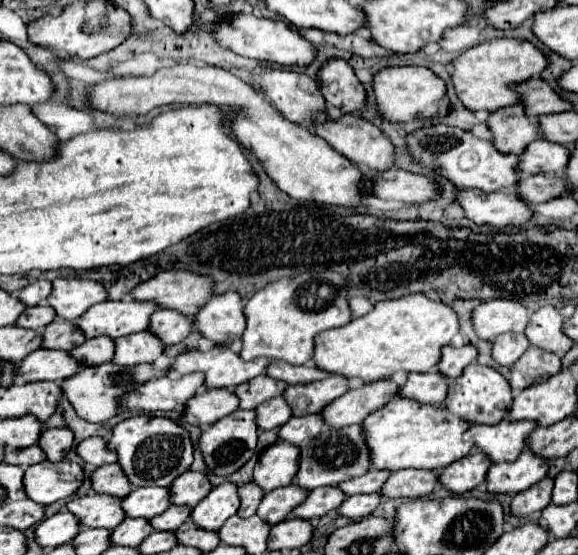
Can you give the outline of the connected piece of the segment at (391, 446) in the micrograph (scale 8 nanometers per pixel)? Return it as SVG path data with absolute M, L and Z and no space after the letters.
M395 398L381 410L373 412L365 422L365 440L371 448L371 464L379 470L401 470L401 468L423 468L441 472L447 464L469 454L473 444L463 440L463 432L471 424L441 406L419 404L417 400Z

